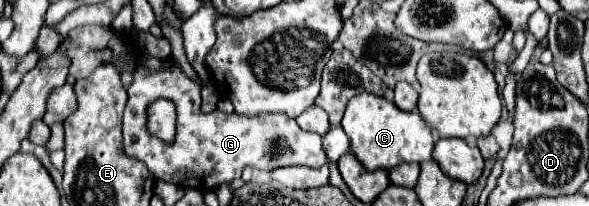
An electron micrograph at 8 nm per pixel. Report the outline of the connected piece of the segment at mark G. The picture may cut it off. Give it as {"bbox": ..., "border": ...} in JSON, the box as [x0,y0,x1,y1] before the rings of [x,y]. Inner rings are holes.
{"bbox":[123,58,327,190],"border":[[[169,58],[163,60],[165,66],[161,70],[149,70],[145,66],[135,66],[133,68],[133,84],[129,88],[129,102],[125,108],[123,116],[123,152],[127,156],[139,158],[145,162],[149,172],[155,174],[155,178],[171,182],[175,186],[199,186],[213,190],[219,184],[227,184],[235,178],[241,178],[241,170],[245,166],[253,166],[257,170],[275,170],[279,166],[309,166],[309,168],[319,168],[327,162],[325,150],[321,146],[321,136],[313,132],[303,132],[295,120],[287,118],[285,114],[261,114],[261,116],[239,116],[239,114],[223,114],[223,112],[209,112],[203,114],[201,110],[201,100],[199,100],[199,84],[195,84],[183,70],[181,66]],[[167,98],[175,104],[177,108],[177,134],[173,142],[163,142],[161,138],[155,138],[147,130],[147,108],[151,102]]]}

